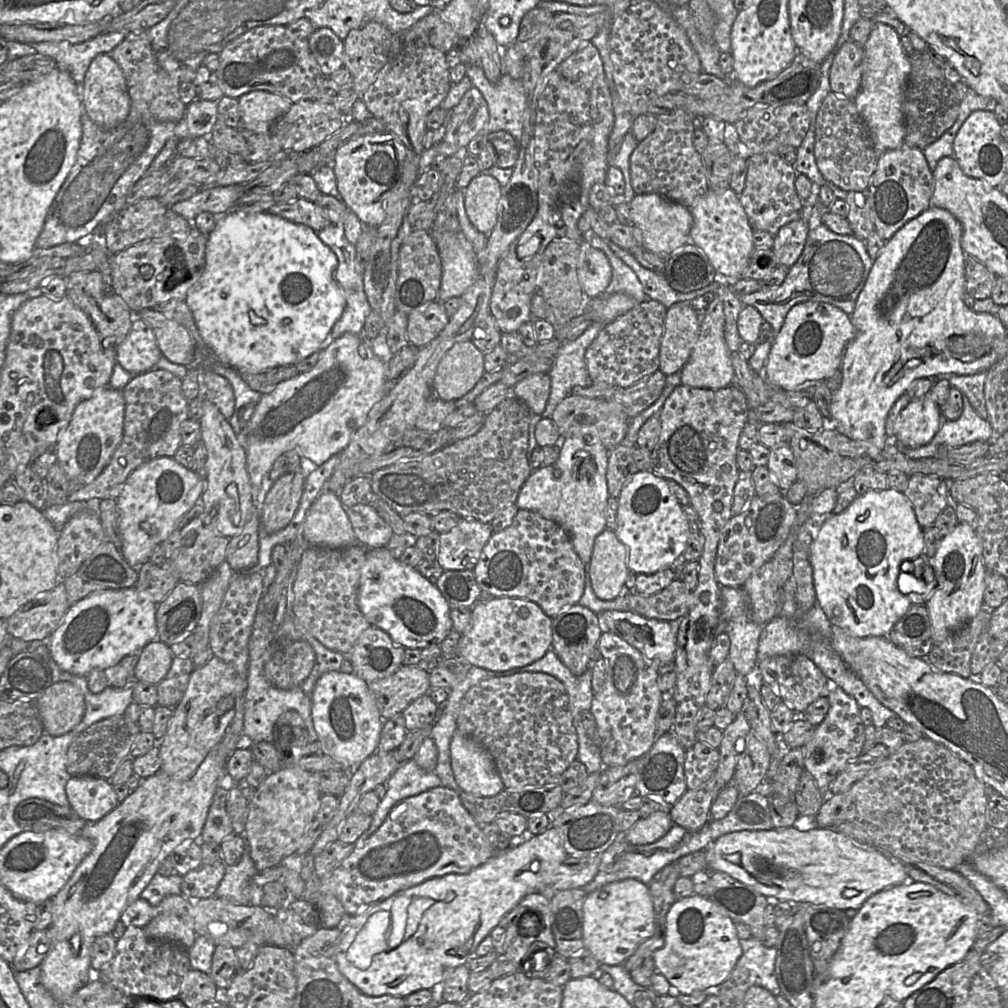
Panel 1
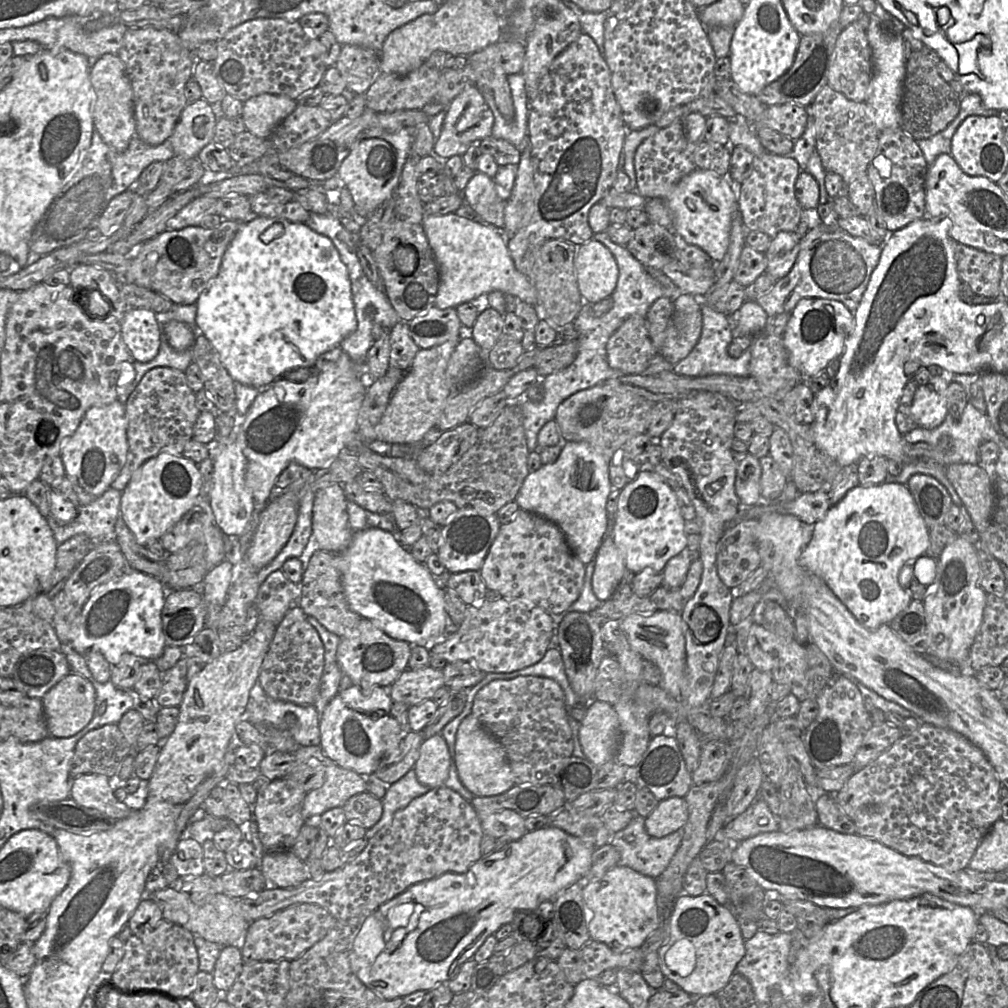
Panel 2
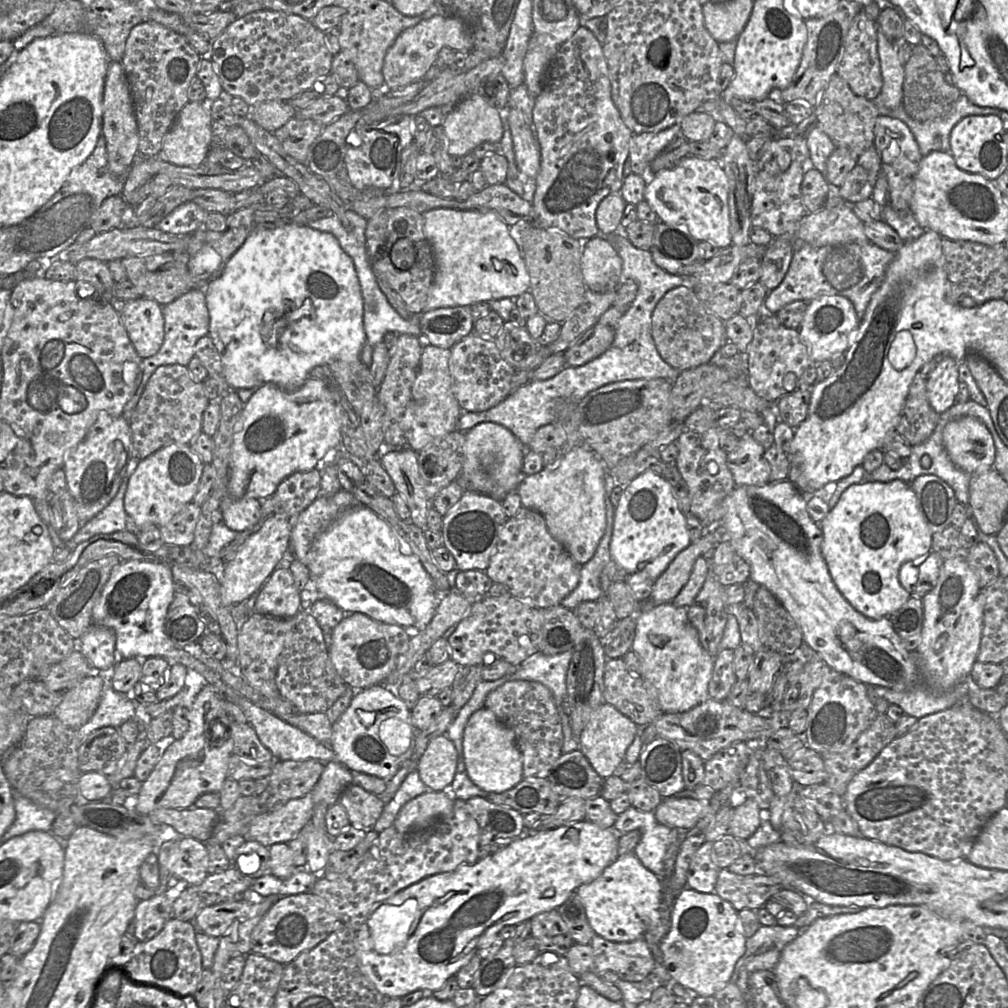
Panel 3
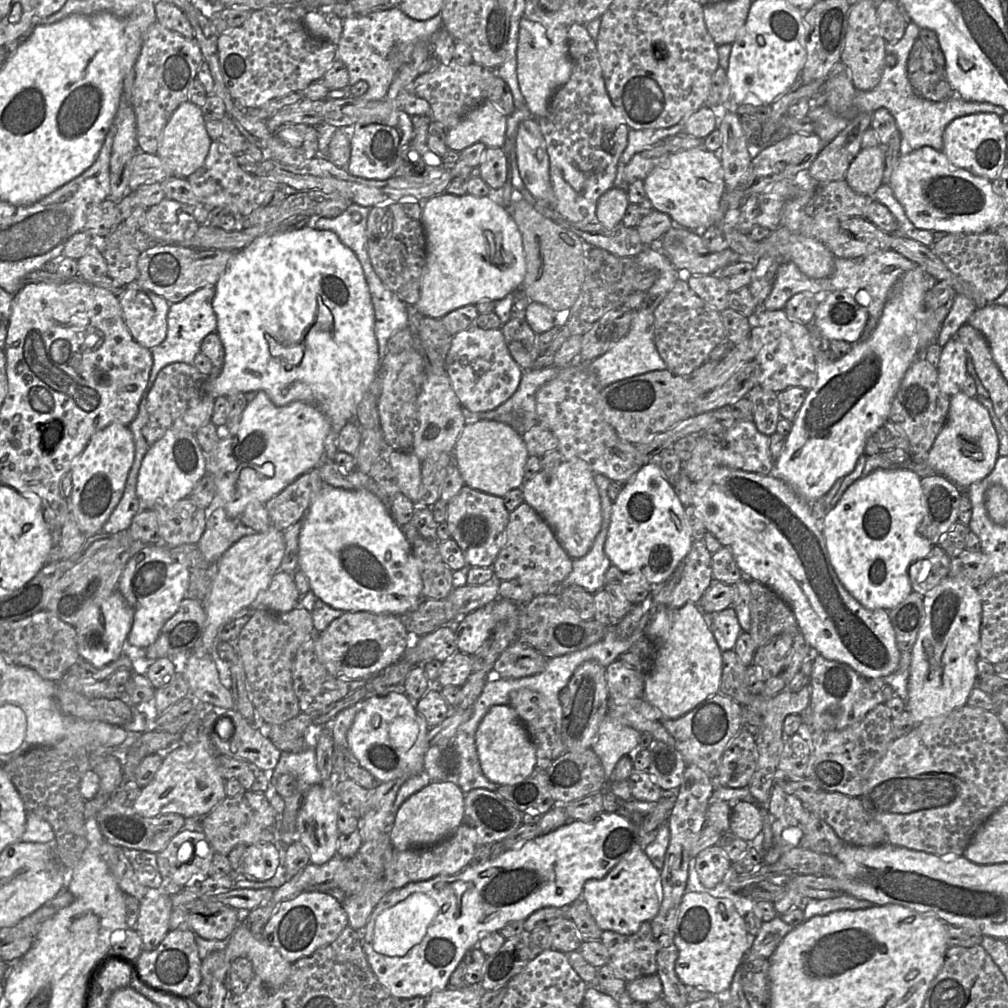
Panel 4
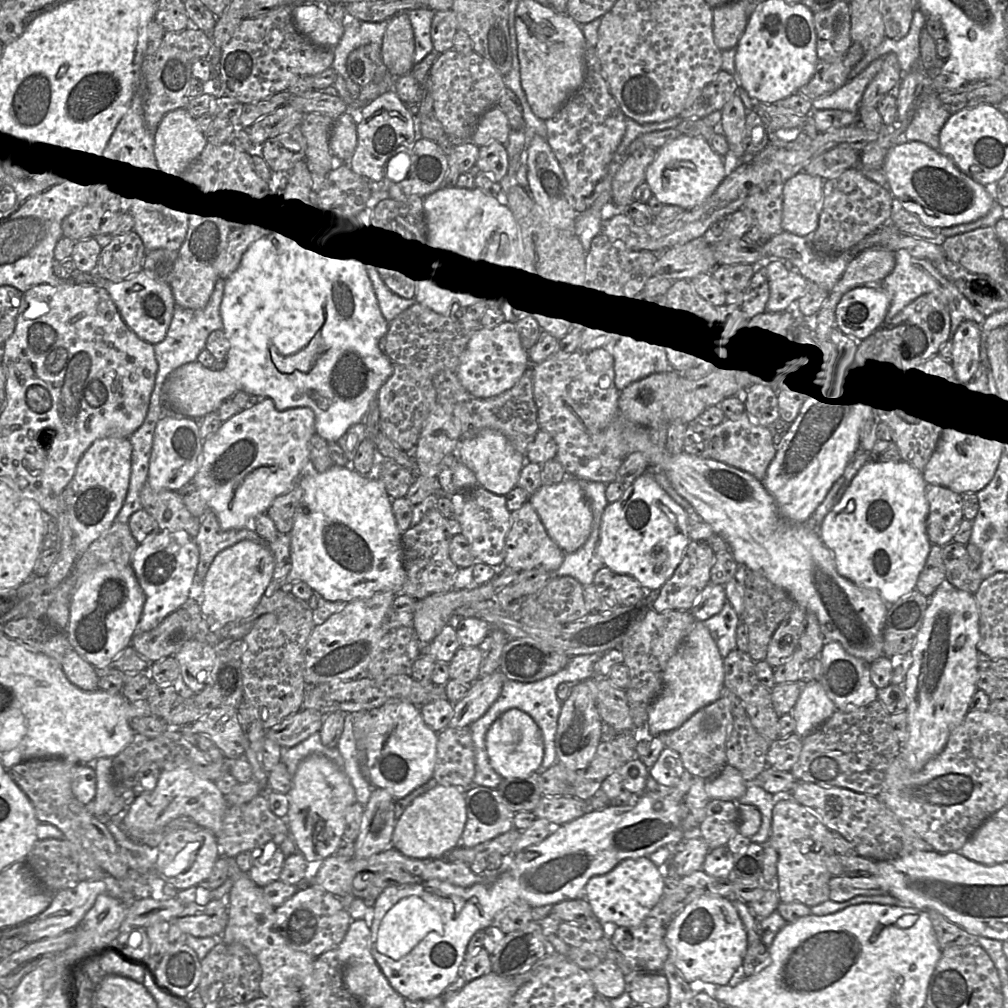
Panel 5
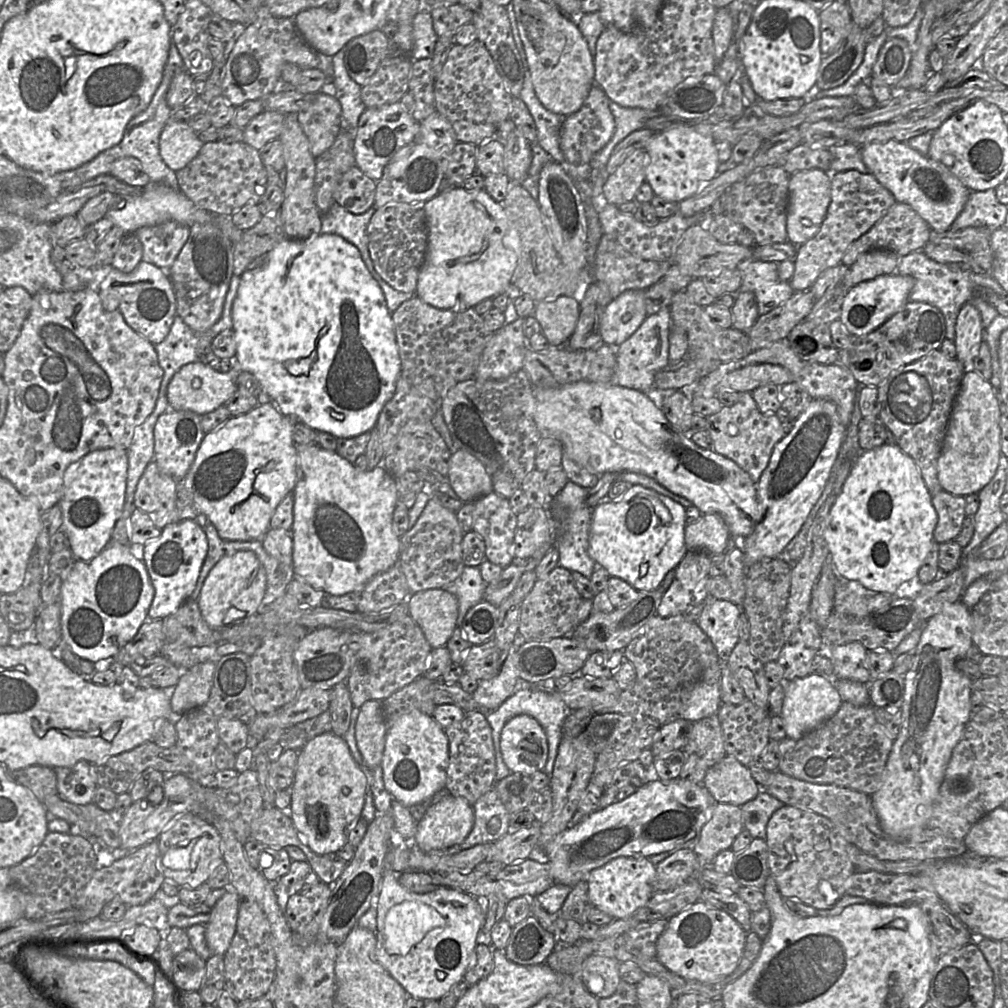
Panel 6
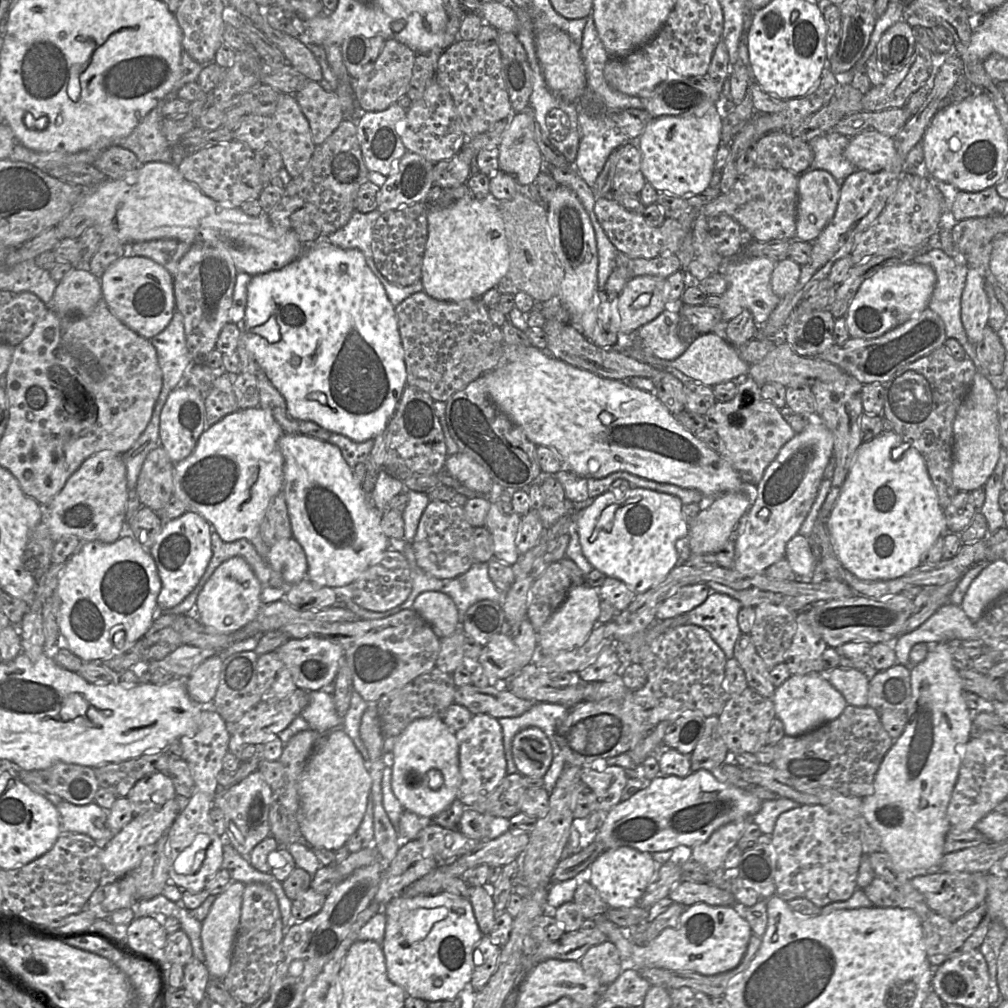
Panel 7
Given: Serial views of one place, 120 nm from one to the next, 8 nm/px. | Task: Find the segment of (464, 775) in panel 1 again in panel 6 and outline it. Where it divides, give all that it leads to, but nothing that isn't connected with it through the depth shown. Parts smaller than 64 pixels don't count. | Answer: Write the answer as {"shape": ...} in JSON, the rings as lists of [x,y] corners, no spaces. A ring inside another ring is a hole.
{"shape":[[[517,715],[503,727],[500,736],[502,758],[512,773],[532,776],[543,771],[548,759],[548,740],[539,722]]]}

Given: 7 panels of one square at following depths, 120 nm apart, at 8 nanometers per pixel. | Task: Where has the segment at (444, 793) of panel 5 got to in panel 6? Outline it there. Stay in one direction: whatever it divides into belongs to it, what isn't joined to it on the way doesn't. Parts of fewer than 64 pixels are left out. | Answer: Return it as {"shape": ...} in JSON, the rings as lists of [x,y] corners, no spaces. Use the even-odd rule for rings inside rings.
{"shape":[[[447,794],[418,821],[413,841],[424,852],[459,845],[472,830],[474,820],[472,805],[467,800]]]}

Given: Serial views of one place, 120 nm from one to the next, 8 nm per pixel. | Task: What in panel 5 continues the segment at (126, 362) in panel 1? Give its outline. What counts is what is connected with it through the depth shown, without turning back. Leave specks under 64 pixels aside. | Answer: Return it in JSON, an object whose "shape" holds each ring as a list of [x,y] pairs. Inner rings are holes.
{"shape":[[[142,269],[121,282],[107,281],[105,290],[111,296],[125,324],[140,339],[156,345],[165,338],[176,306],[169,284],[159,282]]]}

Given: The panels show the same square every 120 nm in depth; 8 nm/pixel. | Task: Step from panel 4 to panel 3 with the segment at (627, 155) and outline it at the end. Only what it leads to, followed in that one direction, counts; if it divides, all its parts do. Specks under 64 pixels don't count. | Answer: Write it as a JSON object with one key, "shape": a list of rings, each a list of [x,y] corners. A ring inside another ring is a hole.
{"shape":[[[679,124],[659,132],[633,134],[628,155],[631,173],[643,177],[648,186],[655,175],[650,168],[651,162],[679,135],[682,135]]]}

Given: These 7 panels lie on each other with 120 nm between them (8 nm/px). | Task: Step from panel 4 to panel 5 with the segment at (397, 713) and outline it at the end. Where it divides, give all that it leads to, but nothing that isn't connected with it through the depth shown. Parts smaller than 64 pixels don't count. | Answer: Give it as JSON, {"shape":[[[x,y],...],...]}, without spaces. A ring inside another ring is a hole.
{"shape":[[[409,702],[386,703],[370,711],[372,728],[366,737],[371,783],[400,799],[433,777],[438,732],[423,720],[420,707]]]}

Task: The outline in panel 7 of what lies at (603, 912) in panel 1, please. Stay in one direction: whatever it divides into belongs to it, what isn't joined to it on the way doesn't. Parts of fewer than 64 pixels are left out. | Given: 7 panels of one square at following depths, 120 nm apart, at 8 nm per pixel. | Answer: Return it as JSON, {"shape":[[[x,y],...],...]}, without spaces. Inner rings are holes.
{"shape":[[[631,847],[604,850],[590,865],[590,881],[610,908],[631,908],[639,904],[645,890],[655,878],[652,854]]]}

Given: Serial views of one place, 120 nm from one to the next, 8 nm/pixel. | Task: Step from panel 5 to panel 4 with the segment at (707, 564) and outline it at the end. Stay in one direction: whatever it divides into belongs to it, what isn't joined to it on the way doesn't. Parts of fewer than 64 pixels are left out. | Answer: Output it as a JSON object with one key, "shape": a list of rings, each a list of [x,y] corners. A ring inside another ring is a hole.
{"shape":[[[694,540],[681,566],[675,571],[676,585],[666,607],[677,609],[687,603],[699,603],[713,583],[712,554],[703,540]]]}

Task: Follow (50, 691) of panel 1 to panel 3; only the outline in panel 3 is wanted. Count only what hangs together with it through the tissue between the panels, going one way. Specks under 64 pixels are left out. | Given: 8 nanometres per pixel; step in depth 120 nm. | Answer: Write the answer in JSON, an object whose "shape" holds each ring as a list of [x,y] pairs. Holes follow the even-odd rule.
{"shape":[[[90,675],[79,681],[73,688],[63,693],[60,704],[53,712],[66,726],[78,730],[95,714],[103,689],[103,679]]]}

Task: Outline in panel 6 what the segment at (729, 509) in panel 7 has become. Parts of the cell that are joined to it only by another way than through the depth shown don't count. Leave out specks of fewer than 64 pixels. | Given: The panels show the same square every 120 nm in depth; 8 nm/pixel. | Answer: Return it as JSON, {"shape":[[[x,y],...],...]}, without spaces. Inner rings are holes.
{"shape":[[[701,514],[694,523],[685,527],[685,545],[688,550],[704,550],[709,554],[724,554],[730,545],[731,534],[728,526],[719,514]]]}

